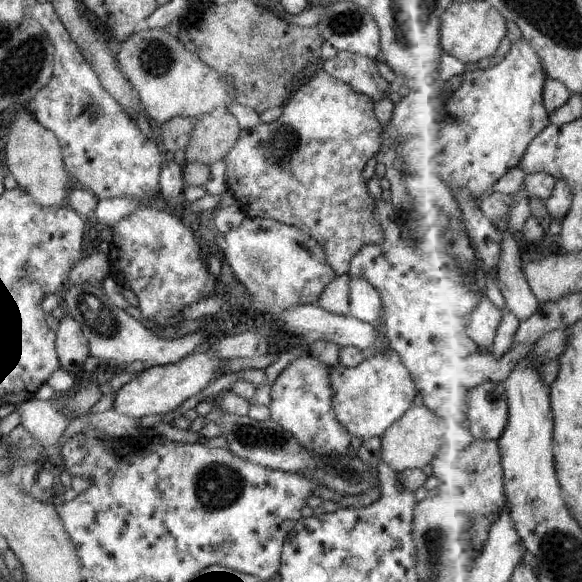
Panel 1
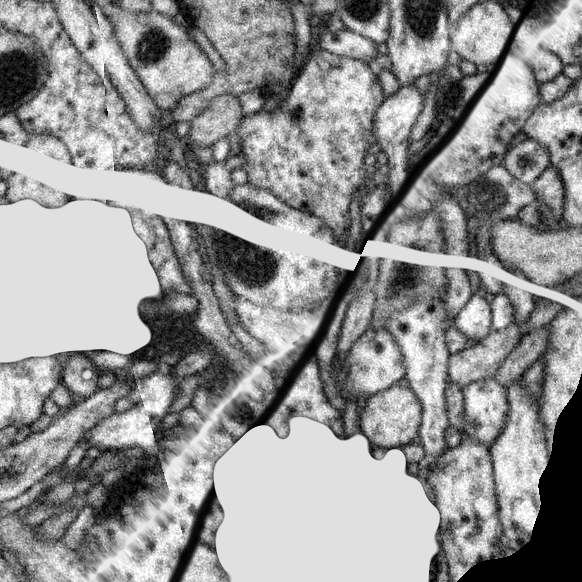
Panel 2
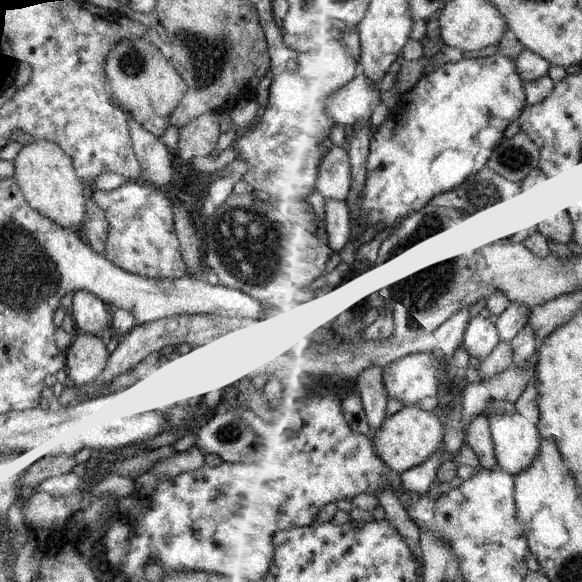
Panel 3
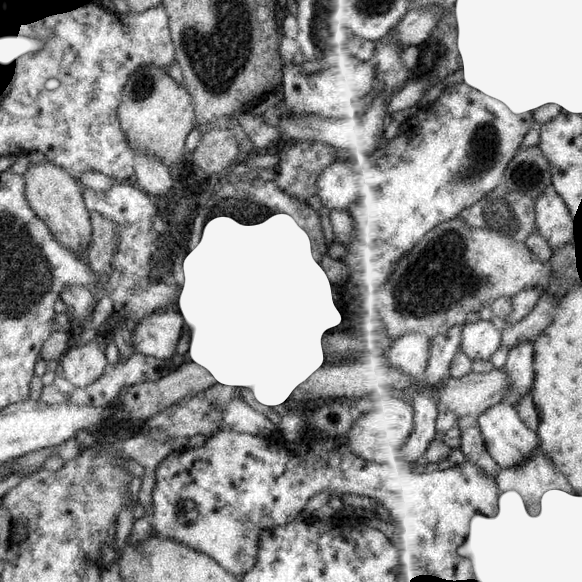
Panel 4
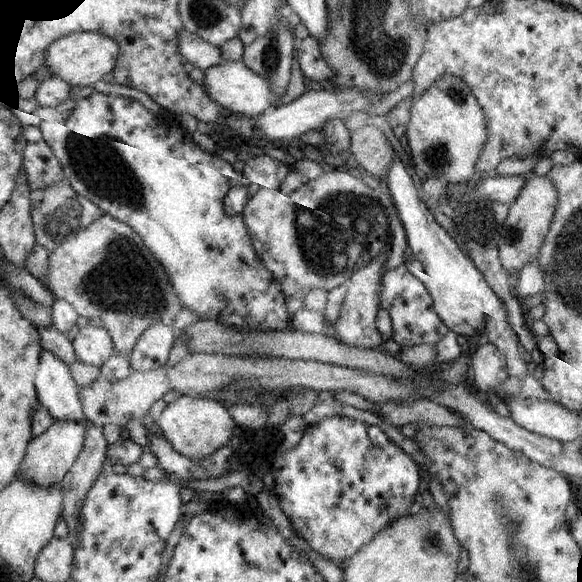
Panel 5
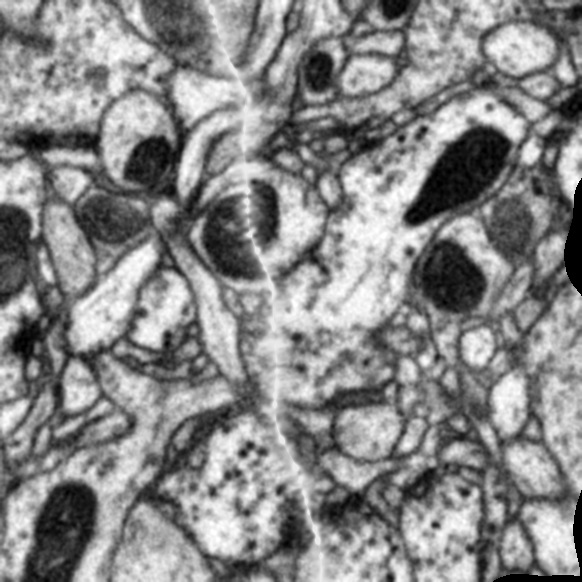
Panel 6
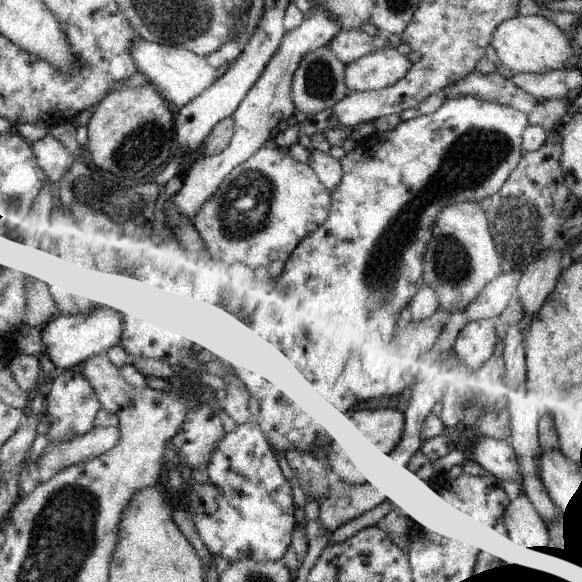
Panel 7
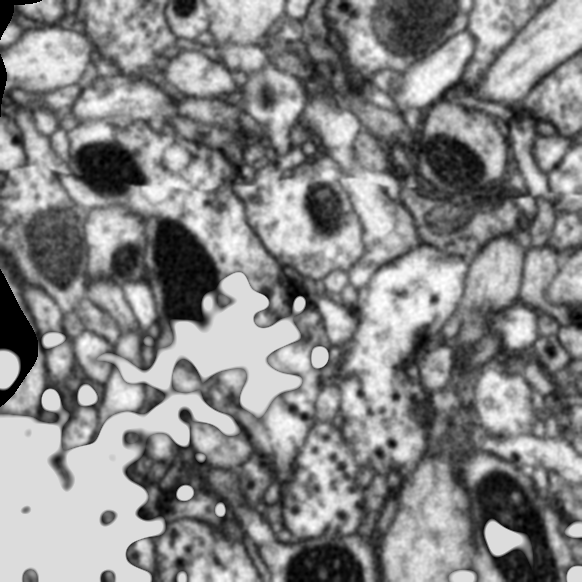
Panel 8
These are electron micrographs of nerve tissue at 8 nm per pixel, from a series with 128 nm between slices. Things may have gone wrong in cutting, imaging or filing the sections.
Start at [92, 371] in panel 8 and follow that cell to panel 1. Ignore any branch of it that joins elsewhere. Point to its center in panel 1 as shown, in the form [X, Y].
[485, 320]

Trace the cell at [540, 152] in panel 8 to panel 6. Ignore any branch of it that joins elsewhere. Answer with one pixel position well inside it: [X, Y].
[70, 184]

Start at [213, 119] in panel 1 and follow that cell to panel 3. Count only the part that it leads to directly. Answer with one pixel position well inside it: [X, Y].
[199, 139]

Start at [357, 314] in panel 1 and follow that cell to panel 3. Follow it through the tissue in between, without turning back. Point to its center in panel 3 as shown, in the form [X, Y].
[338, 216]

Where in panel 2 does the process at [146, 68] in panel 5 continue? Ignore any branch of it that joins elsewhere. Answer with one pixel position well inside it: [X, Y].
[538, 9]

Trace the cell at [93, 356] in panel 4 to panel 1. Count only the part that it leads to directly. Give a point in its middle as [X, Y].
[73, 347]

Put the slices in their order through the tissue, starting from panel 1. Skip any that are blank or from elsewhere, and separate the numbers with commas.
1, 2, 3, 4, 5, 6, 7, 8

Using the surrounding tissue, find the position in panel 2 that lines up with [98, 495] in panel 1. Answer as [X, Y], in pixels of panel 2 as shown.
[106, 517]

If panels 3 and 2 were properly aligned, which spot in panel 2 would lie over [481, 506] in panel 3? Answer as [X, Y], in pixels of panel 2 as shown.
[457, 488]

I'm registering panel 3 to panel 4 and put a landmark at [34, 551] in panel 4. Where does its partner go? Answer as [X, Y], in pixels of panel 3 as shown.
[43, 563]

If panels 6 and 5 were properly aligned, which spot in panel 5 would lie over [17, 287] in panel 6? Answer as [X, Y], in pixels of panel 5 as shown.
[575, 286]

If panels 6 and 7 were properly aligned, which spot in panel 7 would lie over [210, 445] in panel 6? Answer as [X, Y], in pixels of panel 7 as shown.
[209, 453]

